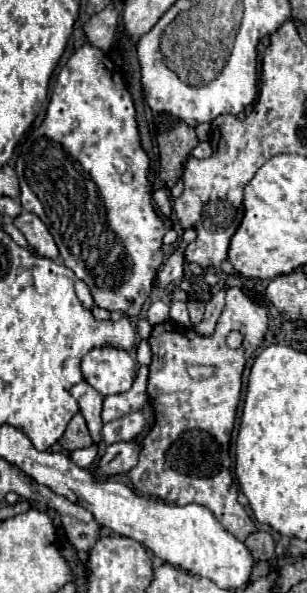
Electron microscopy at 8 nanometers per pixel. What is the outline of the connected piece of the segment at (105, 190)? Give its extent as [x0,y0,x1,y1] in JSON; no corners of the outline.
[16,45,168,317]

